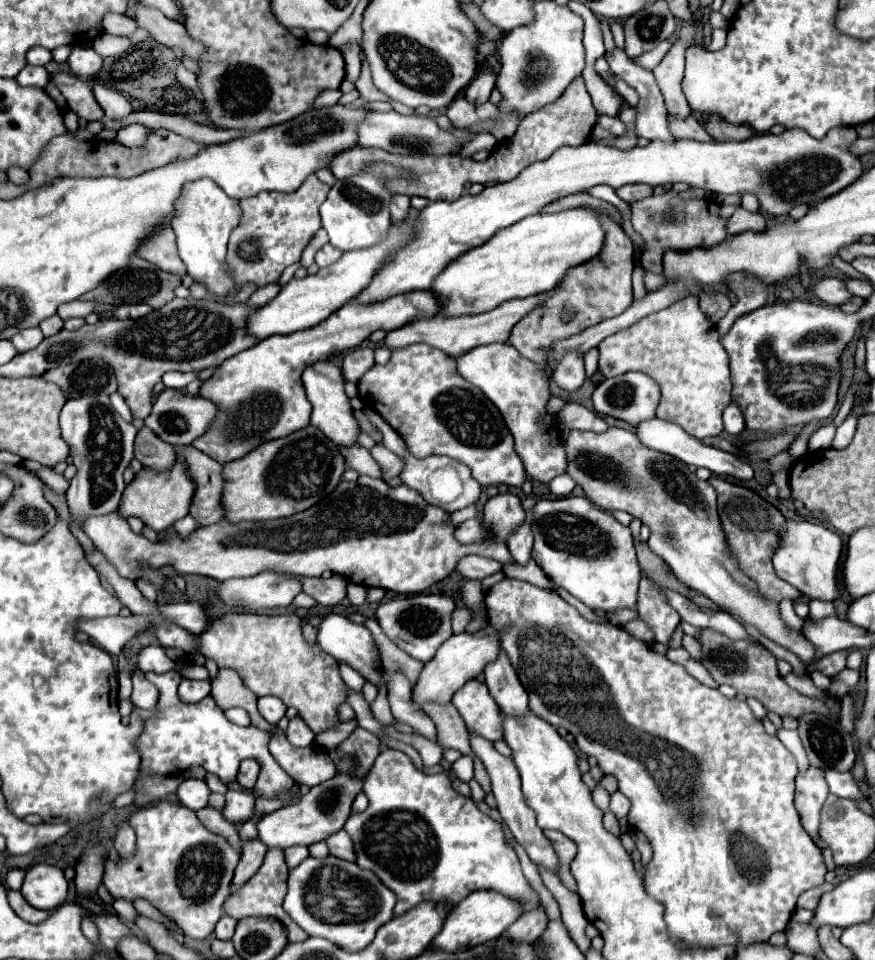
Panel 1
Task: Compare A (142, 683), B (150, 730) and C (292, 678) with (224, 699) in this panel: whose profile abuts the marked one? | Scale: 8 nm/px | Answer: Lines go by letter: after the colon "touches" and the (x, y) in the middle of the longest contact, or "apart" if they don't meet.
A: apart
B: touches (216, 702)
C: touches (241, 680)

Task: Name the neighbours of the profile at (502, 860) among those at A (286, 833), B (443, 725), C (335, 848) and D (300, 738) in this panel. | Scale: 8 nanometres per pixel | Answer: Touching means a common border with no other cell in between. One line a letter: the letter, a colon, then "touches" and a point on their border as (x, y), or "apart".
A: touches (346, 820)
B: apart
C: touches (352, 842)
D: apart

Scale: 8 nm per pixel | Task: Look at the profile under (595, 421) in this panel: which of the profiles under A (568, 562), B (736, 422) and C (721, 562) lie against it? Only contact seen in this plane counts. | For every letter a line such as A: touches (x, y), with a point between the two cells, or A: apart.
A: apart
B: apart
C: touches (590, 429)

